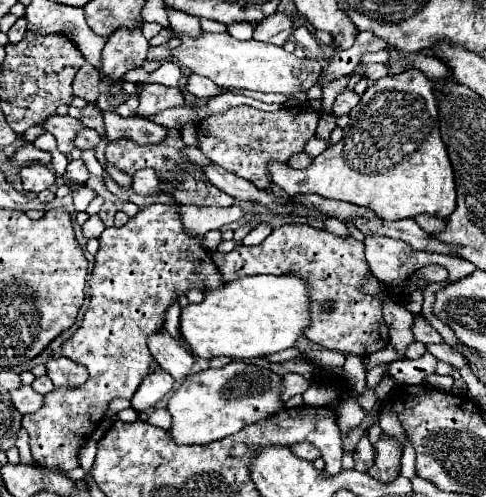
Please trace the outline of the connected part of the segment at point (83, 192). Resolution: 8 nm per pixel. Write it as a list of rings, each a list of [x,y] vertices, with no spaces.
[[[67,181],[67,185],[73,189],[73,201],[75,201],[75,211],[85,211],[87,205],[97,197],[93,189],[89,189],[85,183],[77,185],[73,181]]]

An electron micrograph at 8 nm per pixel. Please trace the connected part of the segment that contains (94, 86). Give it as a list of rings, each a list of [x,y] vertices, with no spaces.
[[[85,63],[73,79],[73,95],[85,99],[87,103],[95,103],[99,97],[99,79],[99,71],[93,69],[93,65]]]

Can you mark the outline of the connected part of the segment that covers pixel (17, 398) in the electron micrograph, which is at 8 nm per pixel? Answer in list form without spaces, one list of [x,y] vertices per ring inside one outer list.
[[[21,387],[21,389],[11,391],[11,399],[13,399],[13,405],[17,407],[17,411],[23,413],[23,415],[39,411],[41,403],[45,401],[43,395],[35,393],[31,387]]]

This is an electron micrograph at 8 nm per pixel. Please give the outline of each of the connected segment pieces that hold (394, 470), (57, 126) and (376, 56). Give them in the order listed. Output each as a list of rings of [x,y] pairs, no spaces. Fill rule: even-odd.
[[[381,435],[375,445],[375,465],[369,469],[369,475],[381,481],[393,481],[399,475],[399,459],[401,451],[397,441],[389,439],[387,435]]]
[[[53,115],[53,117],[45,119],[45,121],[41,123],[41,127],[45,127],[51,135],[55,135],[55,139],[57,139],[57,149],[59,149],[61,153],[69,155],[69,153],[73,151],[73,147],[75,147],[75,145],[73,145],[73,139],[75,139],[77,131],[83,127],[83,123],[77,121],[77,119],[73,119],[73,117],[69,117],[69,115],[65,115],[65,117]]]
[[[385,48],[378,52],[366,53],[362,58],[361,62],[367,63],[387,63],[390,59],[390,53],[388,48]]]

